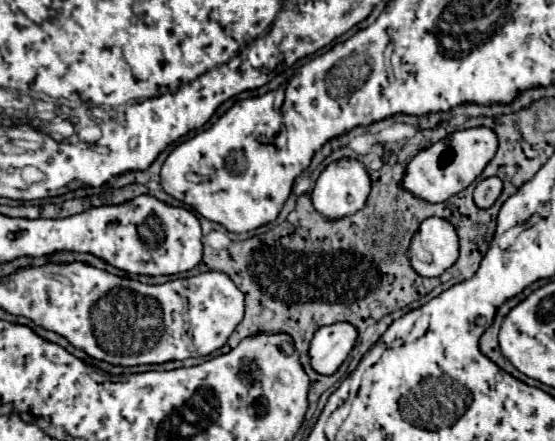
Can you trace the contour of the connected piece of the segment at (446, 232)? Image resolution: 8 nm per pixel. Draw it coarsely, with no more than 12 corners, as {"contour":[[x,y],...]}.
{"contour":[[426,218],[408,258],[420,276],[440,276],[458,258],[454,226]]}

